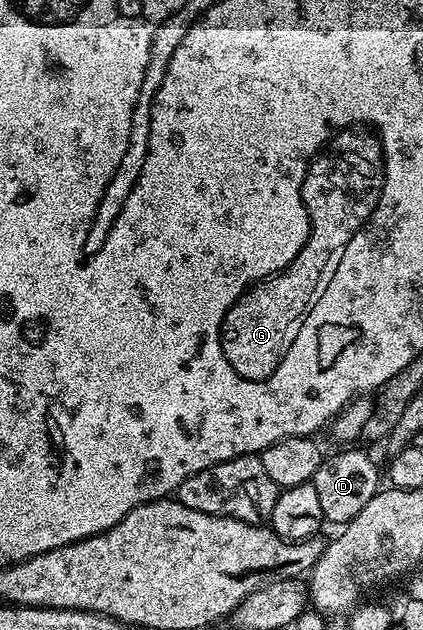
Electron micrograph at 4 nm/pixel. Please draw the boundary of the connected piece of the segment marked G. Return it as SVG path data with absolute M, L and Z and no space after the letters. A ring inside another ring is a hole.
M297 255L285 271L249 293L231 311L225 325L225 349L243 373L243 383L273 383L273 375L281 375L281 367L289 367L289 351L297 351L297 335L305 335L305 319L313 319L313 311L321 311L321 295L329 295L329 287L337 287L337 271L345 271L345 255Z

